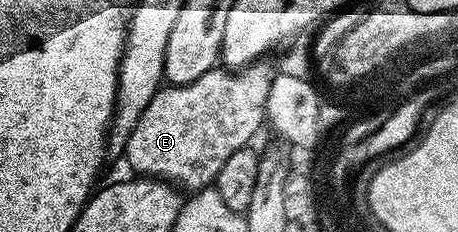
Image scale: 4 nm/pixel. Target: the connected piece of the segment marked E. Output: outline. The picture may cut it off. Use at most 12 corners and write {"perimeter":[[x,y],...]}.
{"perimeter":[[274,69],[157,89],[131,172],[209,188],[265,128]]}

